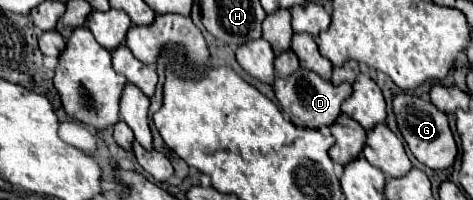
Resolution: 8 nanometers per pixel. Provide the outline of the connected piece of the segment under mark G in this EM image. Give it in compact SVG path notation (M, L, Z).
M399 94L393 100L393 110L397 116L397 126L399 126L405 142L409 144L413 156L421 164L425 164L433 170L447 170L455 162L457 144L453 140L447 116L441 114L441 110L437 110L431 102L417 98L417 96L411 96L411 94Z

